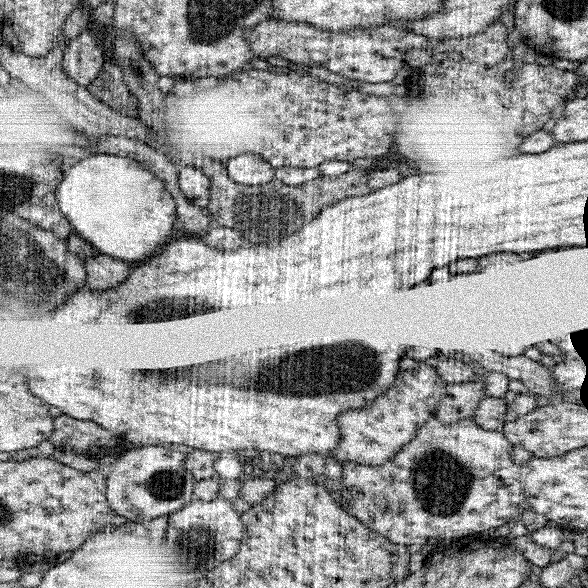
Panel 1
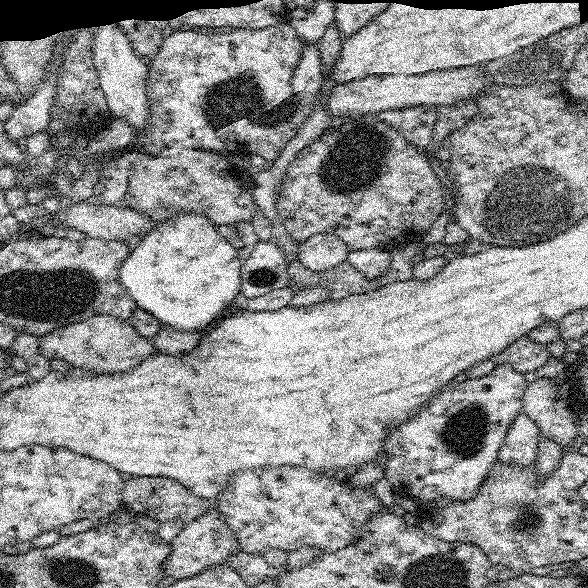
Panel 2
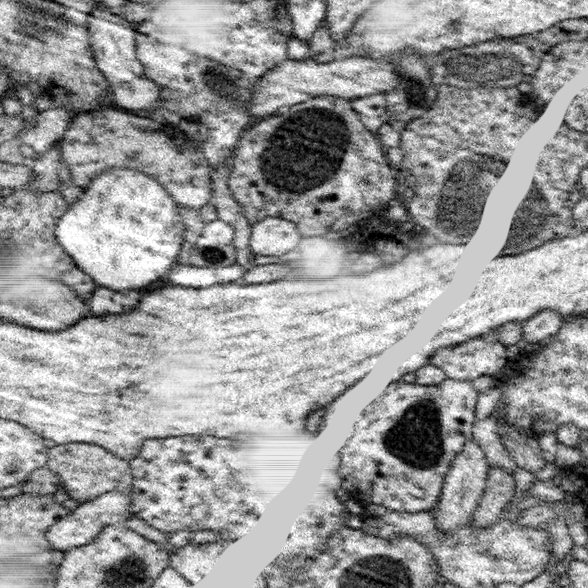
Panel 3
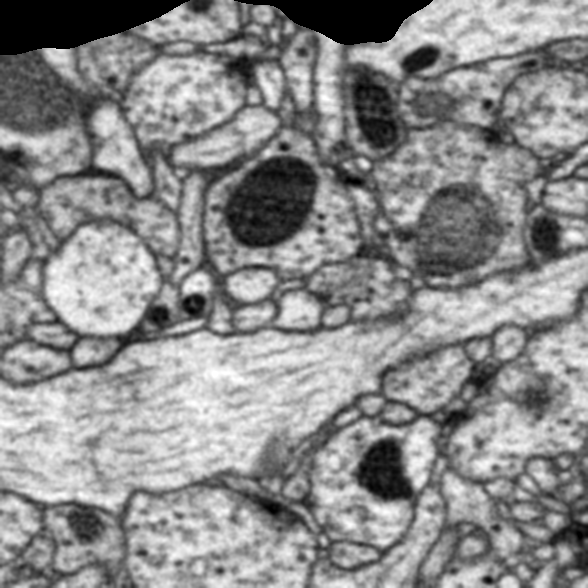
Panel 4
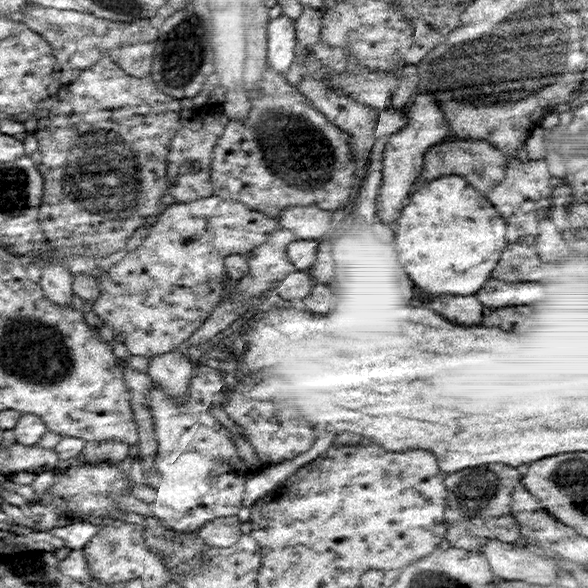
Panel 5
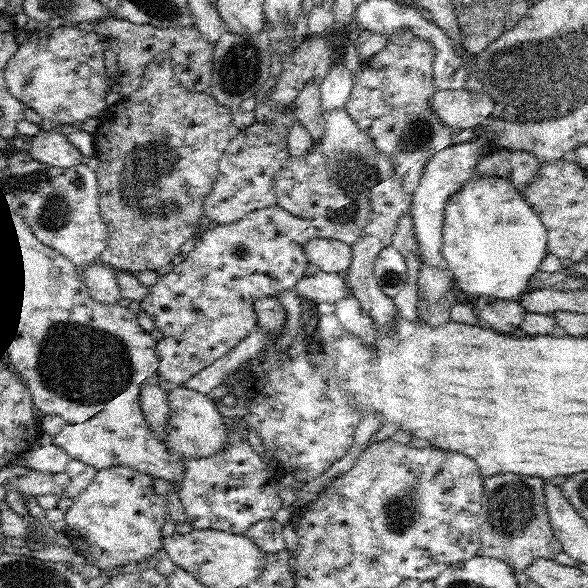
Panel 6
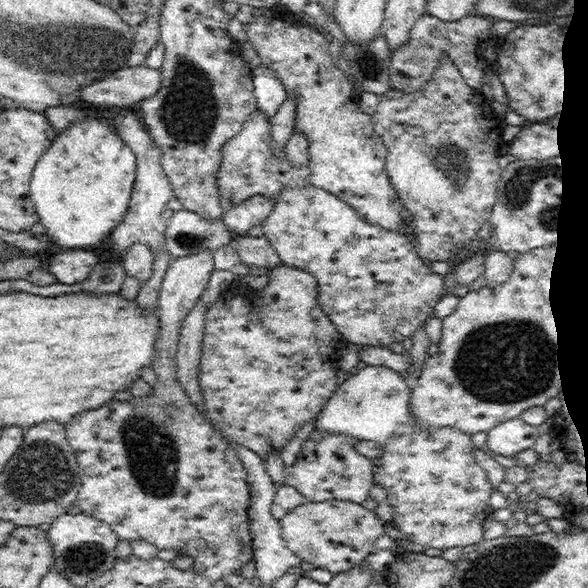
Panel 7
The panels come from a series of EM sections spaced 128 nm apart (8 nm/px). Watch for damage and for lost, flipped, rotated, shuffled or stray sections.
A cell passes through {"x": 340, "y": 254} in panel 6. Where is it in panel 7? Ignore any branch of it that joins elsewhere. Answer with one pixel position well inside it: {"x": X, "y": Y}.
{"x": 253, "y": 213}

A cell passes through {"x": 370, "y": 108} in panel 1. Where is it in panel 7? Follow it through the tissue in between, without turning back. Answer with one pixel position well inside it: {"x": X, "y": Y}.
{"x": 249, "y": 168}

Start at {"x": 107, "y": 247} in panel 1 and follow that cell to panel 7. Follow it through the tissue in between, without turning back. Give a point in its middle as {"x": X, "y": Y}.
{"x": 82, "y": 186}

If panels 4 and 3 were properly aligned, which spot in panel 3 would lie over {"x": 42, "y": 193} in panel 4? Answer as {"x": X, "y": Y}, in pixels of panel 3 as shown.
{"x": 59, "y": 127}

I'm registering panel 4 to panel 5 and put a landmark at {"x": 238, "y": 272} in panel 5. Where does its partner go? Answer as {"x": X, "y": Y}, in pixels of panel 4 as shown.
{"x": 327, "y": 327}

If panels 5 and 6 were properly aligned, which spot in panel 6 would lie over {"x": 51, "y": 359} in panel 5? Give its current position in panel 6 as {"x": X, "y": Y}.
{"x": 97, "y": 369}

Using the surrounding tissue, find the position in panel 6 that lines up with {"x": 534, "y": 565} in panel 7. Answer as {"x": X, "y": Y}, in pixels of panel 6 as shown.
{"x": 24, "y": 586}

